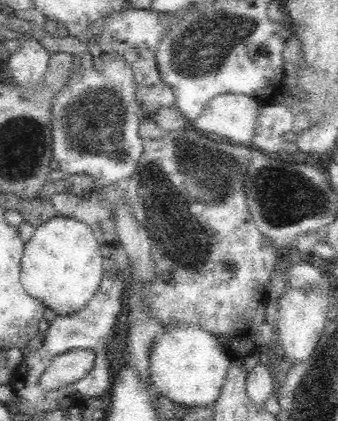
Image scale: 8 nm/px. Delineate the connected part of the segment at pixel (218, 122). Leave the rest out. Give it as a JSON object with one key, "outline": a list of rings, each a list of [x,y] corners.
{"outline":[[[221,94],[209,99],[193,123],[202,131],[226,137],[230,143],[248,145],[254,133],[262,100],[243,94]]]}

